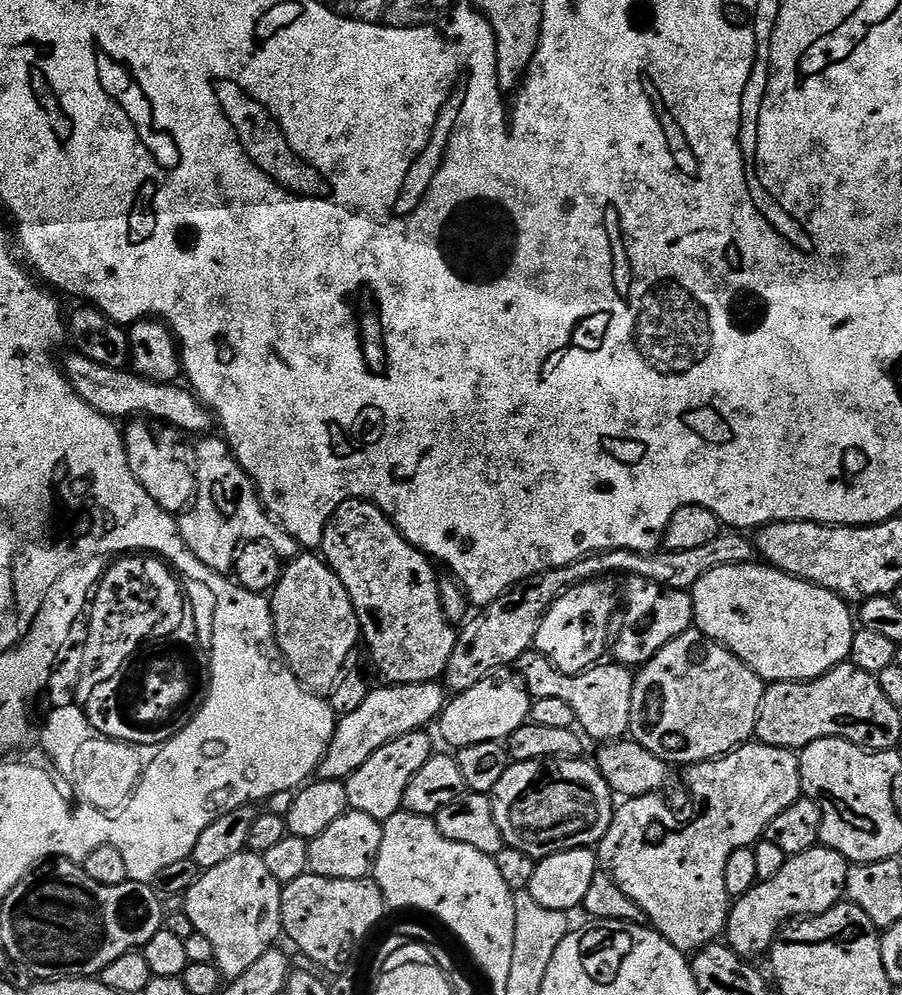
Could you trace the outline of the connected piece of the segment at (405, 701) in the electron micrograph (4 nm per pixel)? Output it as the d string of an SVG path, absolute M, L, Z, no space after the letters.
M429 682L427 684L385 683L380 687L384 688L373 687L369 691L366 702L362 702L362 706L358 706L358 710L354 710L354 714L346 714L337 719L336 729L330 738L330 746L320 760L319 779L347 781L348 777L354 774L354 770L358 770L358 766L362 766L362 762L366 762L366 758L370 758L370 754L382 750L382 746L386 746L411 732L427 729L429 727L427 724L431 720L433 723L439 717L440 711L444 709L446 703L446 689L440 682Z

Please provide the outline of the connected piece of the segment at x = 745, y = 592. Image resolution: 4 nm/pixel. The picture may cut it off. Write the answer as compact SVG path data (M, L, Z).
M763 562L715 568L700 578L690 591L698 631L715 644L729 648L768 684L803 684L806 680L816 680L852 655L853 609L851 612L848 609L851 607L836 593L779 572Z

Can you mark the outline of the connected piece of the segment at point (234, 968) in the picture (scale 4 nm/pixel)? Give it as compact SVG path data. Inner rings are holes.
M247 850L226 858L222 866L201 871L194 886L184 896L184 913L194 922L199 936L214 946L214 963L221 977L246 974L262 954L282 936L282 885L266 870L262 856Z

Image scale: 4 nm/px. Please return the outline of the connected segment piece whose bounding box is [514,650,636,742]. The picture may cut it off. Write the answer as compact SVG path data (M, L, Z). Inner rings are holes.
M529 650L516 660L515 671L524 679L533 701L556 698L566 702L576 715L579 731L589 741L615 742L625 739L630 732L630 710L636 685L633 673L615 662L600 662L576 676L564 676L542 653Z

